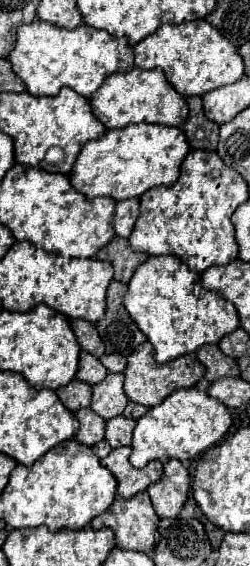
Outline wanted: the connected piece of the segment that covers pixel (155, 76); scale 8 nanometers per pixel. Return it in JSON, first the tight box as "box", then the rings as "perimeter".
{"box":[88,67,188,129],"perimeter":[[[134,67],[124,73],[114,73],[102,83],[102,87],[94,95],[90,95],[88,101],[92,105],[94,115],[104,123],[106,129],[126,127],[130,123],[142,123],[142,121],[180,127],[188,115],[186,99],[174,91],[174,87],[166,81],[162,69],[144,71]]]}

